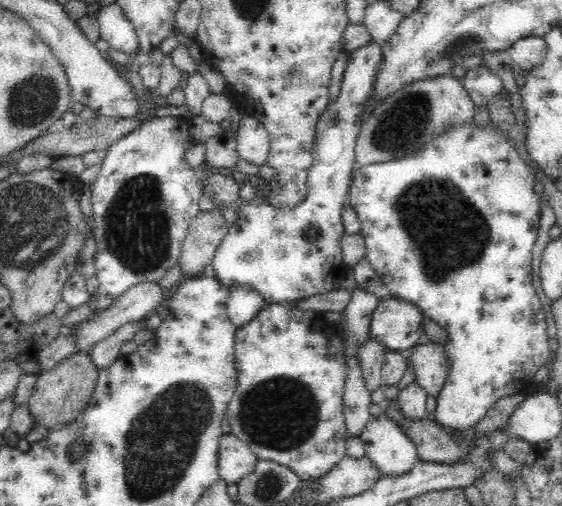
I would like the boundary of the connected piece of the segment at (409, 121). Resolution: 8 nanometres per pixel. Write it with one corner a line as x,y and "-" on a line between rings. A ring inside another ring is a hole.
450,75
439,76
421,81
413,81
402,85
396,92
390,93
381,100
366,116
355,145
357,165
367,166
385,161
393,161
401,157
411,157
413,153
423,151
435,137
447,133
455,125
471,125
476,107
466,91
463,91
459,79

